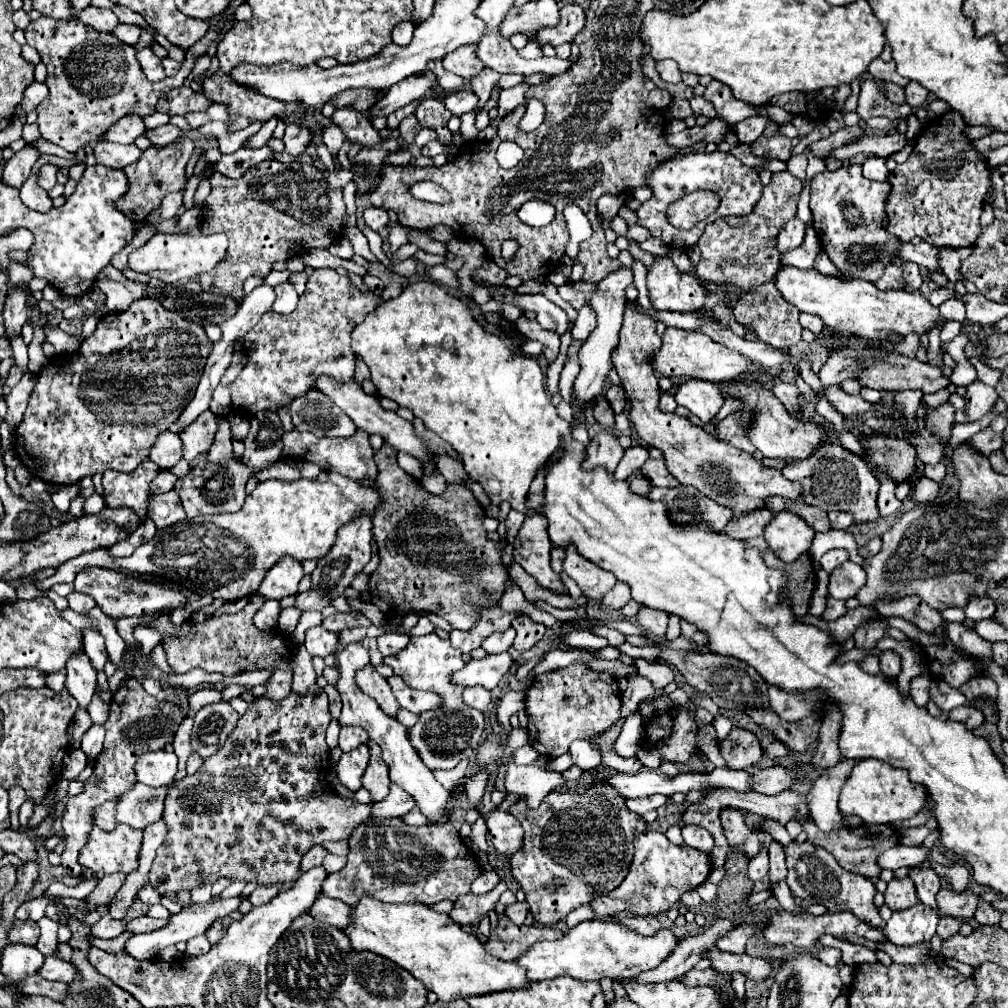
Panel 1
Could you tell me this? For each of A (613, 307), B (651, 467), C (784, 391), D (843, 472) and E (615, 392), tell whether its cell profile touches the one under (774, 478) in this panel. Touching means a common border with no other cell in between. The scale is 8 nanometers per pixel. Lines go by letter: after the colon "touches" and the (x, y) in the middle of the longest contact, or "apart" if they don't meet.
A: touches (618, 334)
B: touches (671, 472)
C: apart
D: touches (793, 480)
E: touches (624, 390)

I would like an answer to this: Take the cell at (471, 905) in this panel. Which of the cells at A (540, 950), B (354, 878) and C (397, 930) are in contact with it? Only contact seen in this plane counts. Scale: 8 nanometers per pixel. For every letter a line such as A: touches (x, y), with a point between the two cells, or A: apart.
A: apart
B: touches (460, 895)
C: touches (453, 920)

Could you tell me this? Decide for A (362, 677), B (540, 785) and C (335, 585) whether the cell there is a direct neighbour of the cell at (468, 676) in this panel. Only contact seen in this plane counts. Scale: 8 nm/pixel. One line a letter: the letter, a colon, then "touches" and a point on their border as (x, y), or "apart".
A: apart
B: apart
C: apart

